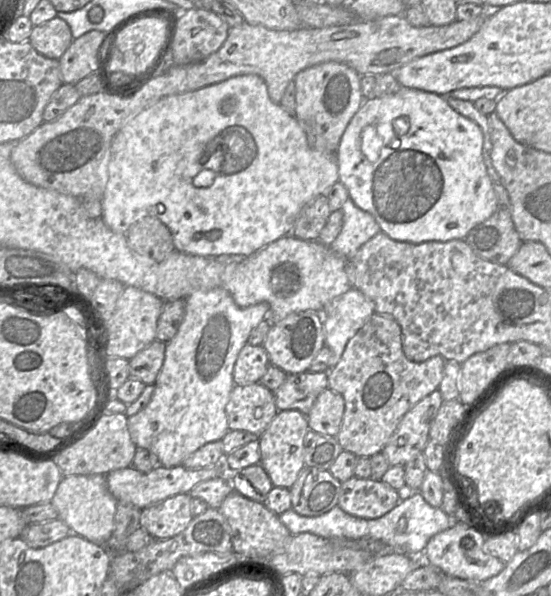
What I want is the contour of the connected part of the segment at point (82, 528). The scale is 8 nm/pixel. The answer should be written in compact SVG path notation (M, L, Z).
M106 475L62 476L62 480L51 501L58 517L75 533L98 545L104 545L113 535L118 501L110 493Z

